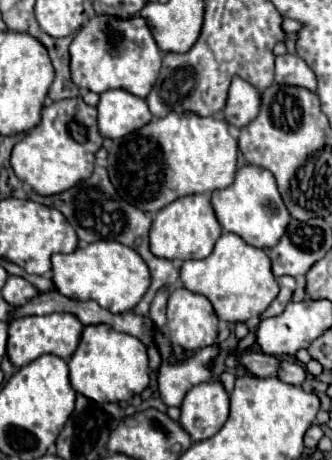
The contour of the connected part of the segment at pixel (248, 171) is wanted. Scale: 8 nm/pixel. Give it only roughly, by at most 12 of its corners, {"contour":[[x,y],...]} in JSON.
{"contour":[[238,169],[214,191],[224,231],[268,249],[284,235],[290,213],[274,175]]}

